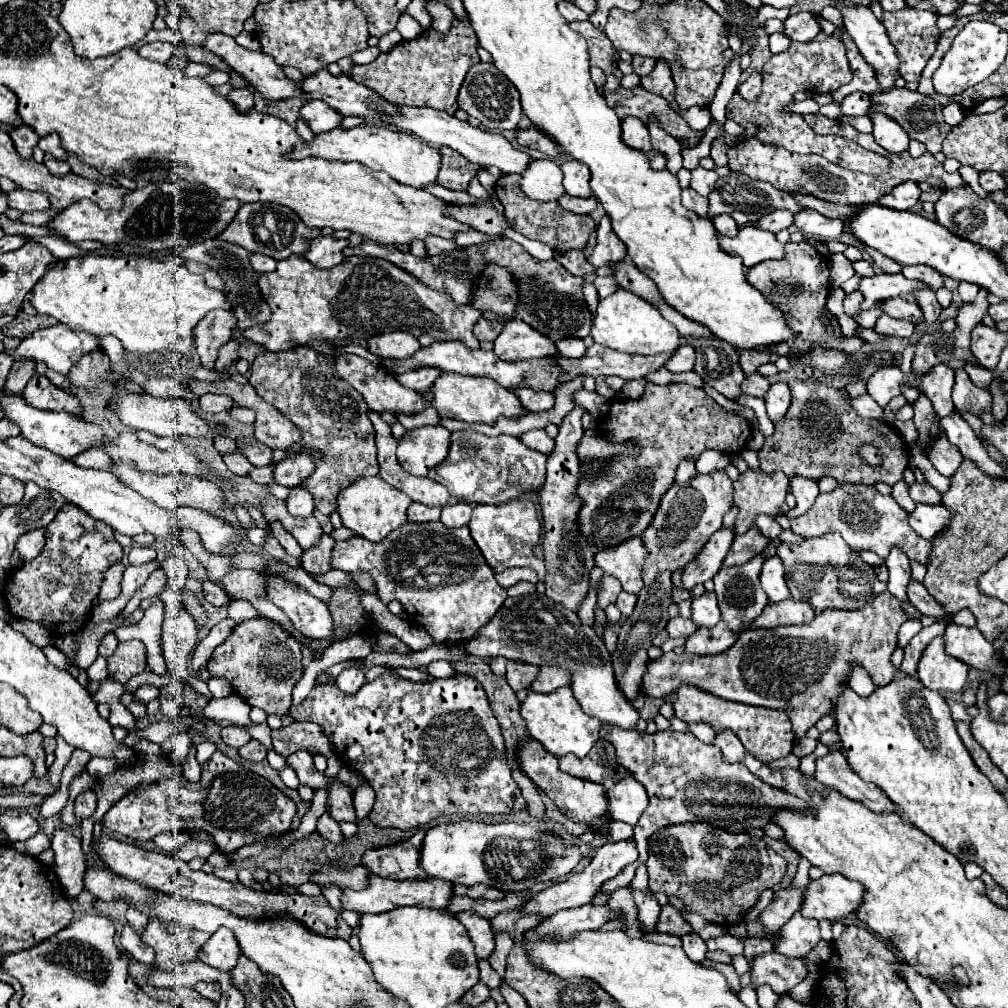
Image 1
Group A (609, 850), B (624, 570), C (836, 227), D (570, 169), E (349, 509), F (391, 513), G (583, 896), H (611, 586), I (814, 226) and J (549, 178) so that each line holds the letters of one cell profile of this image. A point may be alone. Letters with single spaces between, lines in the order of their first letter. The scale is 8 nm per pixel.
A G
B
C I
D
E F
H
J

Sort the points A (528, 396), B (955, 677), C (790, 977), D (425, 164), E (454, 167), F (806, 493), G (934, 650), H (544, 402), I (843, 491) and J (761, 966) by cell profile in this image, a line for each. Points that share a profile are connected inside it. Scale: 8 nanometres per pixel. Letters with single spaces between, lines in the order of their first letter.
A H
B G
C J
D
E
F
I

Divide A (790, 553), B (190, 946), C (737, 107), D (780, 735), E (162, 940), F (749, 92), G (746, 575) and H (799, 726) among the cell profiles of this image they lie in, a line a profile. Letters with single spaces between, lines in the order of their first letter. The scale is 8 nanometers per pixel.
A
B E
C
D
F
G
H

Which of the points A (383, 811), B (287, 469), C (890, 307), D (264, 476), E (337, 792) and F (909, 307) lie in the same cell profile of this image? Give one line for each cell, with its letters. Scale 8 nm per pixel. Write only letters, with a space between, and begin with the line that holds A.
A
B
C F
D
E

